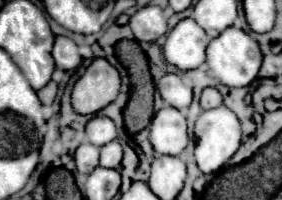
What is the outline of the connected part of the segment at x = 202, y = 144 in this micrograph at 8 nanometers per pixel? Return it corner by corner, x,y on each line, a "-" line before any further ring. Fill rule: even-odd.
219,106
205,110
195,124
195,160
203,174
219,172
241,144
239,118
227,108

